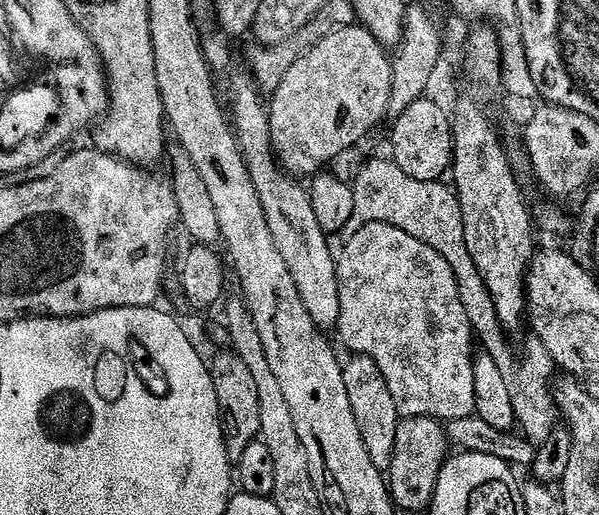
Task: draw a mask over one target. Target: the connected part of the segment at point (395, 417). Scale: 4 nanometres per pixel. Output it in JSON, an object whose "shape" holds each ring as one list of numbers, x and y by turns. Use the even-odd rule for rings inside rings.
{"shape":[[354,356,349,360,351,362,345,363,342,375,348,388,348,400,352,400,352,412,356,416,356,424,362,428,364,444,376,468,383,472,389,471,398,453,400,437,400,415,396,408,396,400,392,400,392,392,388,390,388,384,380,368,376,368,371,358]]}

